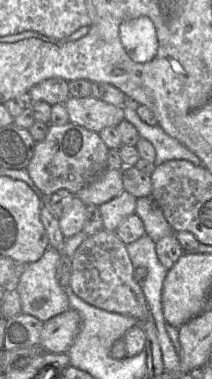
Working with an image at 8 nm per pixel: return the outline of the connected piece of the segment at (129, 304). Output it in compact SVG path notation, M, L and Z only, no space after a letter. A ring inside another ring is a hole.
M101 229L89 235L72 257L70 287L86 303L108 312L136 318L144 323L151 317L144 292L134 278L134 267L126 245L115 232Z

